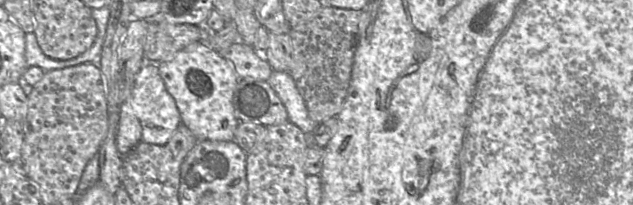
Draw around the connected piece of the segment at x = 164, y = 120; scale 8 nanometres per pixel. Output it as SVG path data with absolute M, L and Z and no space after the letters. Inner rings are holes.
M145 63L136 75L130 94L131 107L142 127L142 141L150 144L165 145L181 124L179 110L173 97L166 90L158 67Z

